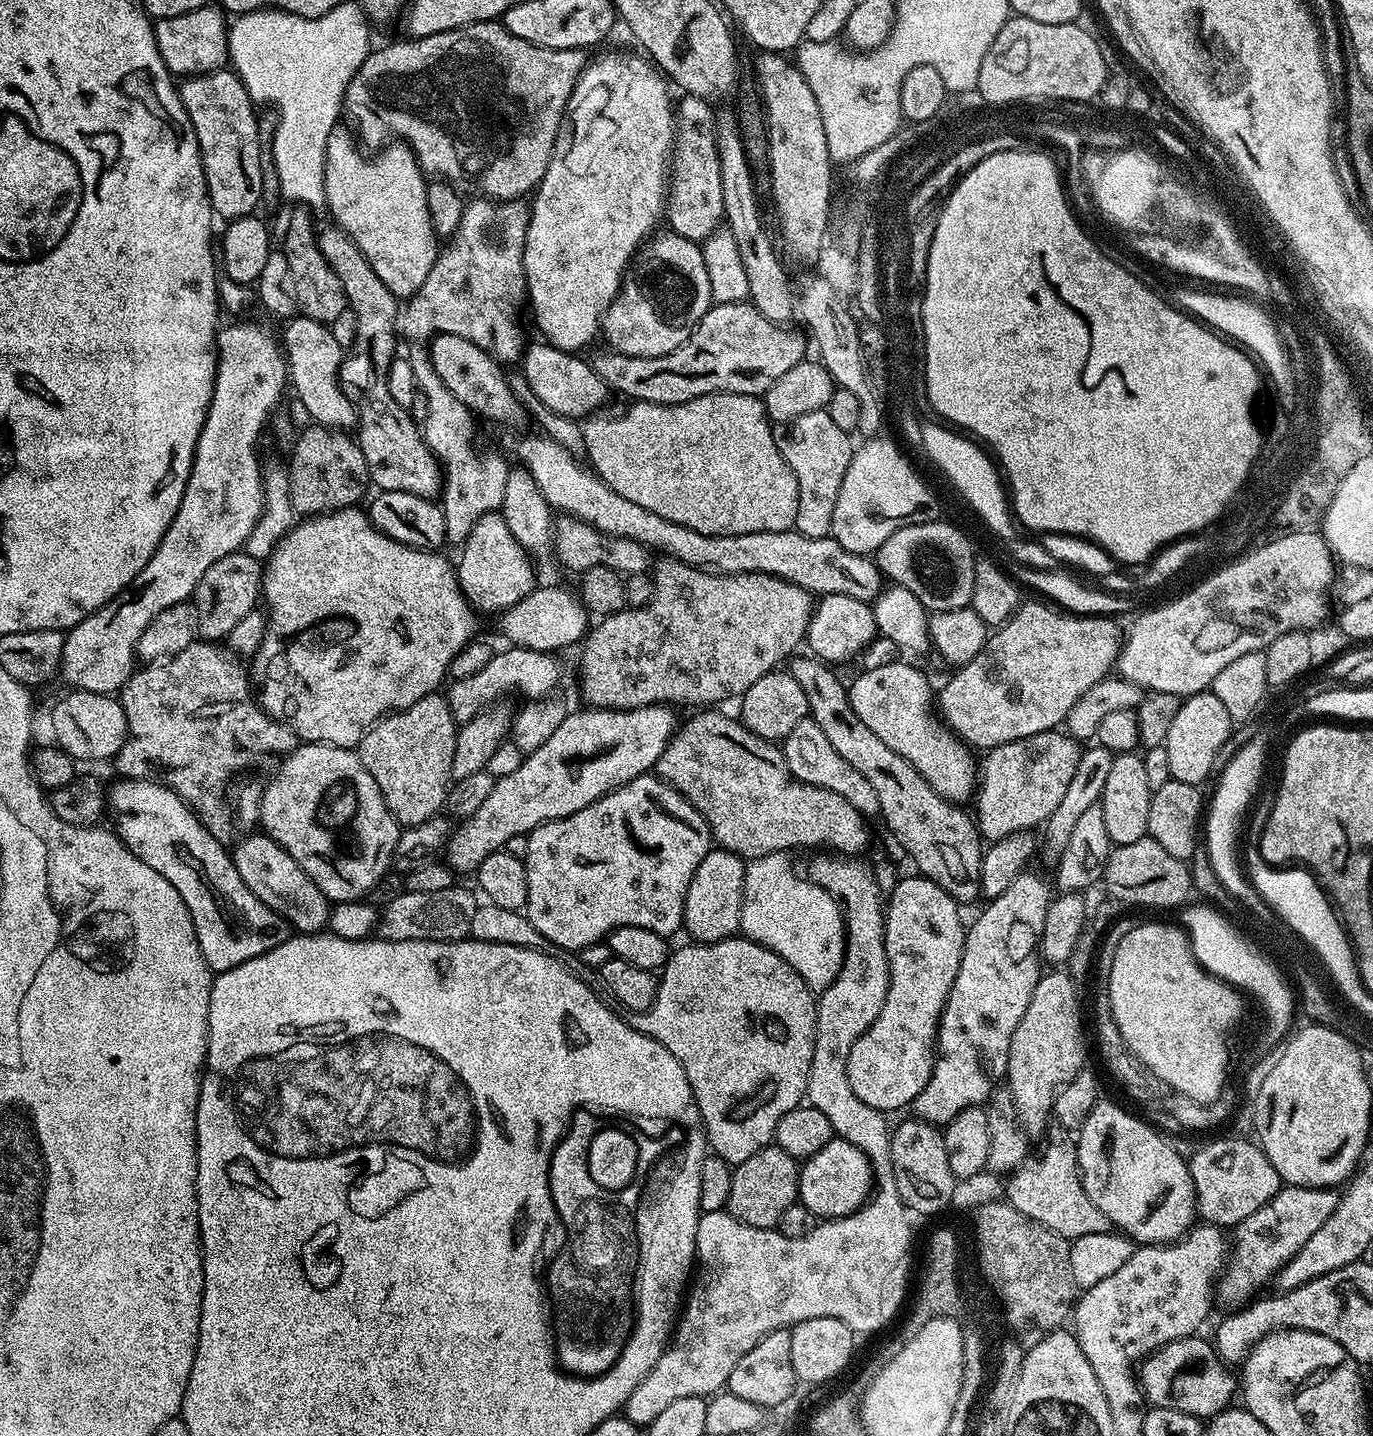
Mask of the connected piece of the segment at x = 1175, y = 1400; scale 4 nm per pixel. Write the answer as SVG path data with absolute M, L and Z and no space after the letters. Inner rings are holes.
M1179 1336L1140 1361L1140 1390L1151 1407L1173 1408L1191 1416L1211 1418L1233 1403L1232 1395L1238 1392L1237 1377L1236 1380L1232 1377L1233 1371L1220 1359L1213 1341L1203 1340L1202 1336Z

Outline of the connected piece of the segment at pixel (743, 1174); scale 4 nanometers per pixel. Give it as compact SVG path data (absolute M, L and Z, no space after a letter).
M769 1146L733 1167L726 1211L738 1218L738 1222L746 1222L746 1226L775 1228L778 1218L782 1218L791 1204L797 1203L799 1195L800 1164L796 1157L786 1154L786 1150Z

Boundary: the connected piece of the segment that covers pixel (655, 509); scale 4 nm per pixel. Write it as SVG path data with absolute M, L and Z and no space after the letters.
M711 392L705 396L696 396L681 404L651 404L645 400L629 403L625 412L604 412L597 410L583 421L585 448L583 455L593 472L599 476L610 490L622 494L626 502L638 502L638 506L646 506L650 514L658 514L658 518L666 518L670 522L678 522L690 530L698 530L698 534L707 536L737 536L738 534L758 534L759 532L787 532L795 529L798 518L798 482L794 478L794 470L786 466L786 458L778 450L774 442L773 421L768 419L761 397L750 394L734 394L733 392Z

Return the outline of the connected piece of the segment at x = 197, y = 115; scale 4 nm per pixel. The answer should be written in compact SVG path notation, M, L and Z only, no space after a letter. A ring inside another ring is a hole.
M221 70L189 76L179 85L178 91L202 150L206 186L213 213L219 219L221 216L221 221L224 222L253 215L264 199L266 160L265 157L264 160L260 157L260 123L246 86L235 71Z

